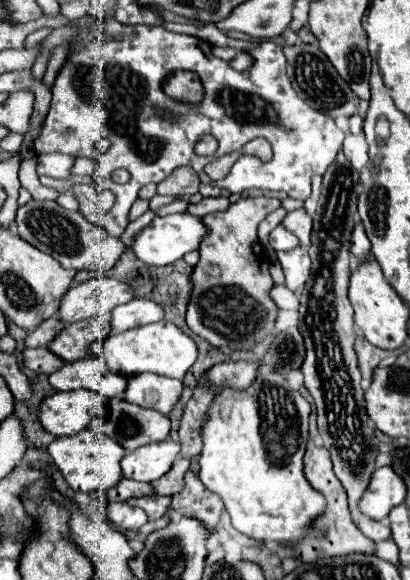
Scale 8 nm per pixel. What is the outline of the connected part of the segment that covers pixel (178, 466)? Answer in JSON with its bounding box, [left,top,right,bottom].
[153,458,189,496]

